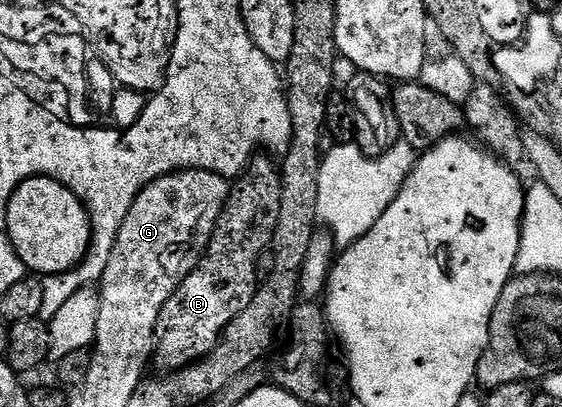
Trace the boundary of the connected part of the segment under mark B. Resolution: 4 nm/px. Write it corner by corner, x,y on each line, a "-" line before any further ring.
265,154
254,155
250,165
236,181
230,191
227,202
221,211
221,217
213,231
213,236
205,246
205,255
197,264
195,271
171,294
171,298
163,306
157,319
155,333
155,351
151,360
155,365
165,370
180,370
194,364
196,360
207,355
220,338
225,328
251,302
257,293
258,282
255,278
255,262
259,254
273,243
275,222
279,222
279,198
281,197
281,173
278,165
272,164
270,157

